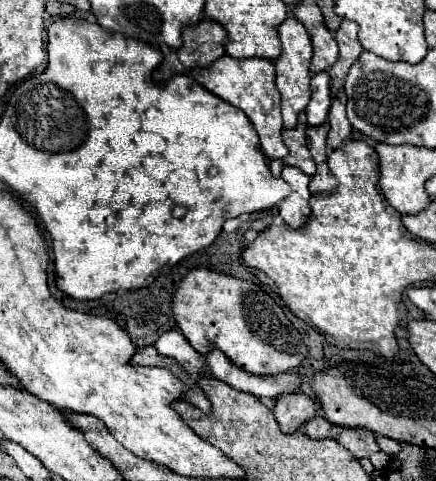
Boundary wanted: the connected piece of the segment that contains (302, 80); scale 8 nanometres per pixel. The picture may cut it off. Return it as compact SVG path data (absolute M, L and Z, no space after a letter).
M286 17L286 21L278 29L280 41L282 41L282 53L274 61L276 67L276 87L282 95L282 119L284 119L284 129L294 129L296 127L296 117L300 111L306 109L310 103L310 61L312 61L312 39L306 31L306 27L294 19Z

